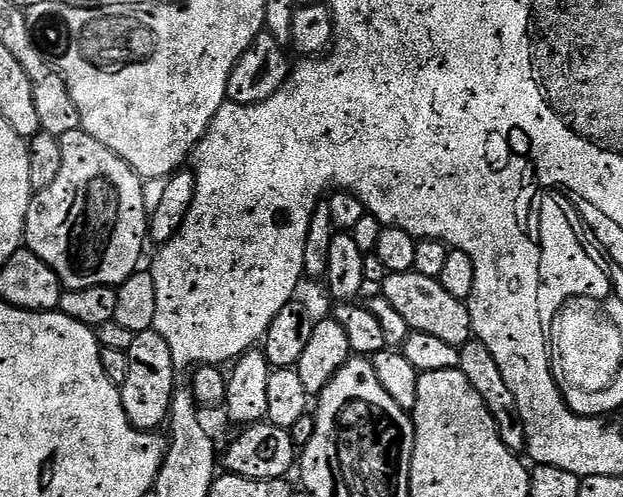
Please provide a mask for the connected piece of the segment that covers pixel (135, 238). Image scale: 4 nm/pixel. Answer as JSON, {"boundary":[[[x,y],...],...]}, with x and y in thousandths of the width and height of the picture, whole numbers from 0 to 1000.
{"boundary":[[[130,258],[109,266],[98,282],[103,322],[96,348],[87,368],[48,400],[40,501],[64,515],[108,584],[156,575],[188,579],[223,541],[228,501],[238,495],[230,360],[191,310],[167,298],[161,282]]]}

